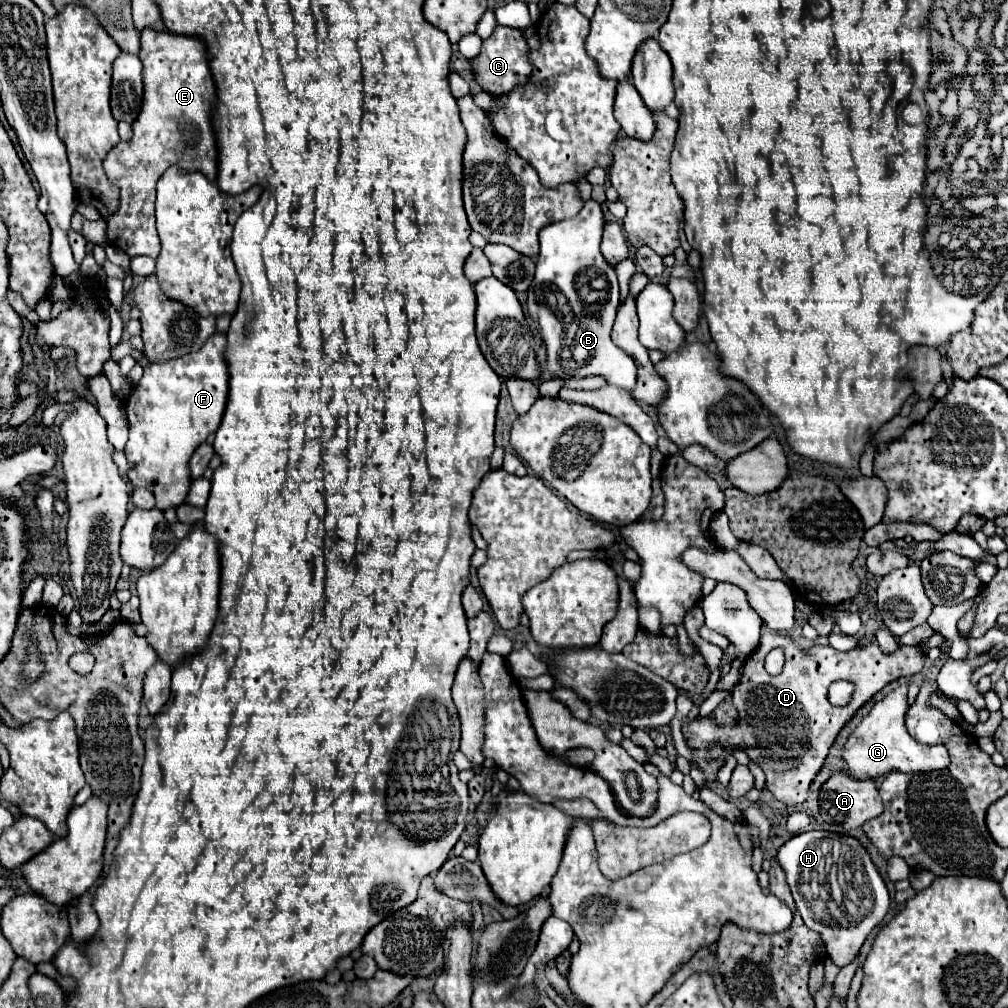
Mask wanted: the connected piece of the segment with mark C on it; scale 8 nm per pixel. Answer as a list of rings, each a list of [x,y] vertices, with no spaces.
[[[497,26],[493,34],[487,40],[483,40],[481,52],[469,62],[473,66],[475,82],[481,86],[483,92],[493,94],[493,96],[505,96],[511,92],[511,88],[527,84],[533,72],[531,58],[529,58],[529,46],[527,46],[523,32],[517,28],[509,28],[509,26]]]

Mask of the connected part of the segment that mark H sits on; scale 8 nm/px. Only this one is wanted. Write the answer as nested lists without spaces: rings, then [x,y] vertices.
[[[809,830],[785,842],[779,848],[777,862],[787,872],[787,882],[805,926],[821,934],[827,956],[839,968],[849,964],[871,930],[885,918],[891,902],[889,890],[865,846],[847,834]]]

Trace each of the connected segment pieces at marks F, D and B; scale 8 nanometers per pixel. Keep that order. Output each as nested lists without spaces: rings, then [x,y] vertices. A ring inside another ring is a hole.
[[[215,332],[197,352],[147,366],[143,378],[127,398],[129,440],[125,444],[125,456],[131,464],[129,480],[133,486],[151,486],[159,510],[185,502],[191,486],[189,458],[219,428],[229,394],[225,350],[227,336]]]
[[[763,630],[757,650],[745,658],[741,680],[733,688],[733,706],[739,712],[737,726],[721,730],[709,726],[709,730],[699,730],[699,718],[695,718],[685,734],[687,744],[695,750],[693,756],[705,772],[707,782],[713,782],[724,765],[723,759],[711,758],[707,746],[711,742],[721,742],[727,750],[743,746],[749,758],[765,772],[767,788],[775,798],[787,806],[797,806],[807,800],[809,784],[821,770],[835,736],[857,708],[861,708],[887,682],[899,676],[913,676],[921,668],[923,654],[917,646],[899,646],[893,654],[885,654],[877,642],[867,642],[867,646],[857,644],[847,652],[839,652],[831,646],[813,646],[809,652],[803,652],[789,636]],[[773,648],[785,652],[785,666],[777,676],[767,674],[763,668],[765,656]],[[837,680],[849,680],[855,686],[847,706],[833,706],[827,698],[829,686]]]
[[[587,200],[579,214],[549,224],[539,232],[541,250],[535,278],[527,290],[527,310],[547,346],[545,368],[553,378],[559,378],[567,386],[577,378],[603,376],[607,384],[631,394],[637,382],[637,368],[611,340],[619,306],[619,286],[613,266],[599,250],[603,224],[601,206],[595,200]]]

